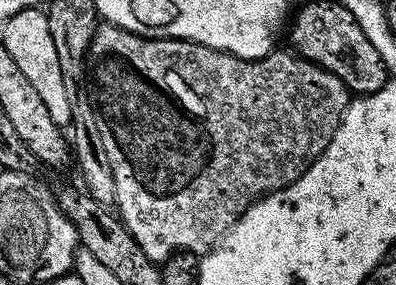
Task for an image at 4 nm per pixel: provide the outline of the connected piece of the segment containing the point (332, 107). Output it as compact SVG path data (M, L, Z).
M106 22L96 27L95 37L87 51L87 82L91 105L95 107L97 114L97 127L101 130L101 138L109 158L109 170L113 170L114 207L137 246L141 246L141 250L145 250L151 260L162 262L175 252L210 252L242 218L249 205L301 178L301 174L305 174L305 170L309 170L309 166L317 162L329 142L333 142L333 134L337 134L337 126L341 126L345 110L351 105L352 93L347 91L345 82L341 82L337 74L325 70L319 64L304 60L294 51L279 51L273 50L259 60L242 60L239 56L192 40L152 40L150 36L138 36Z

